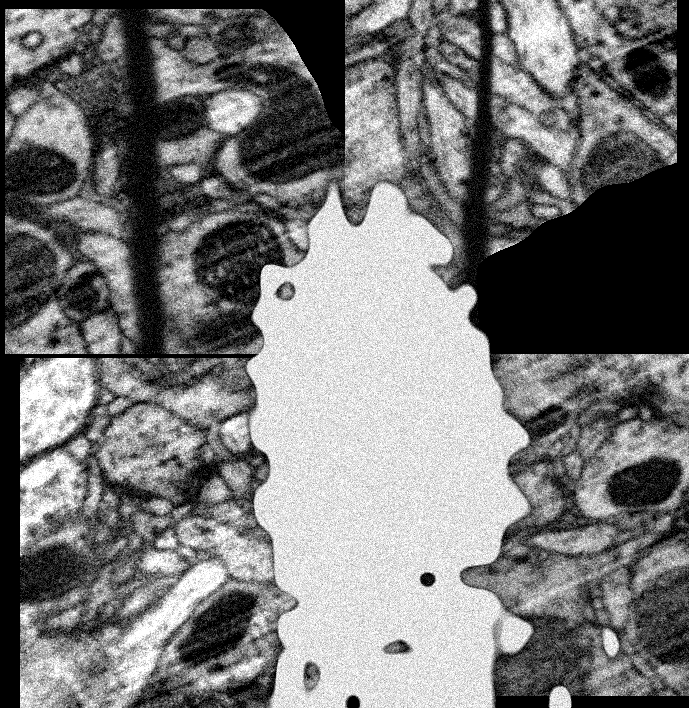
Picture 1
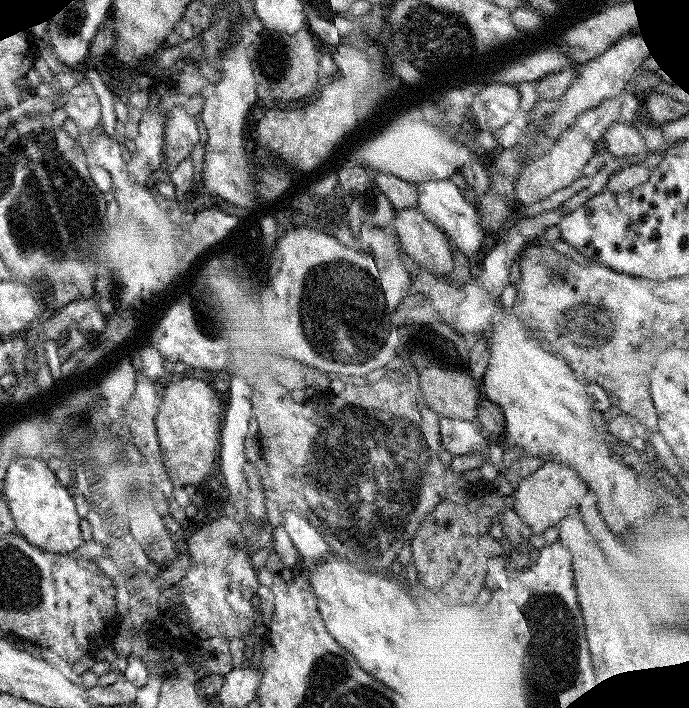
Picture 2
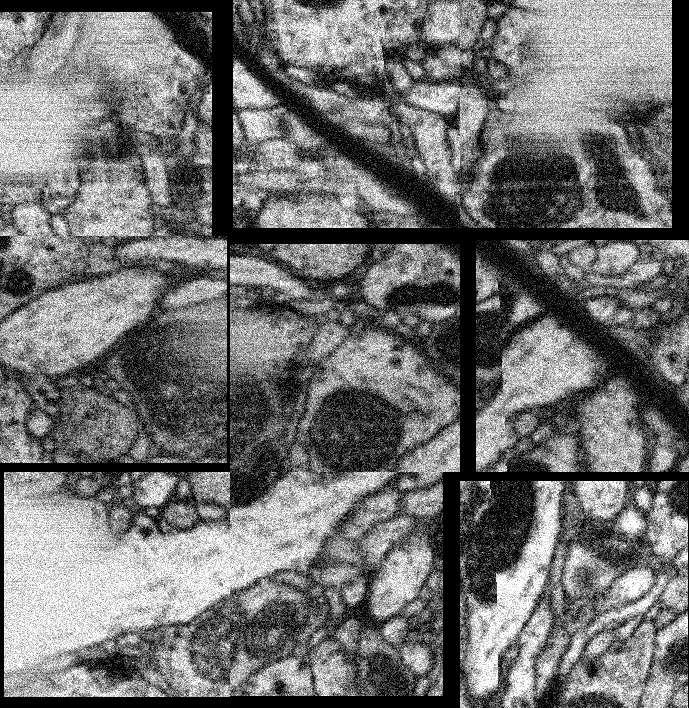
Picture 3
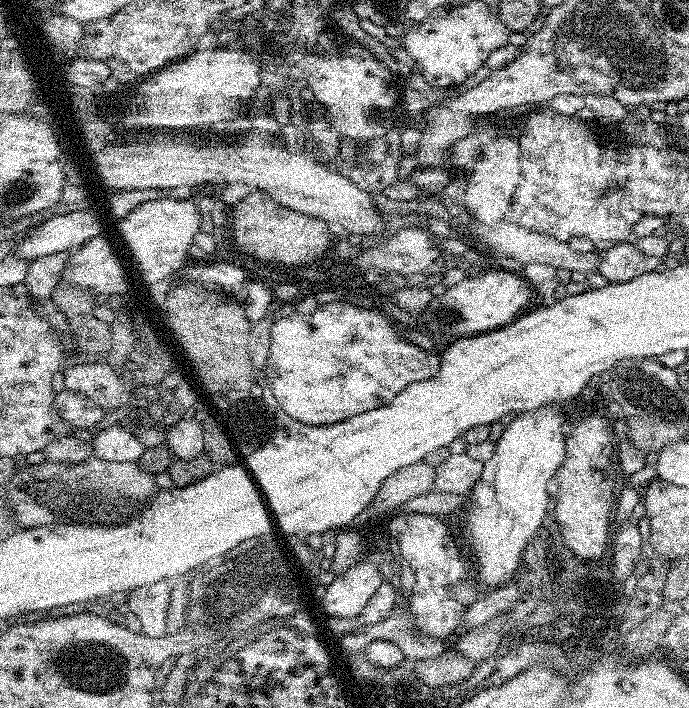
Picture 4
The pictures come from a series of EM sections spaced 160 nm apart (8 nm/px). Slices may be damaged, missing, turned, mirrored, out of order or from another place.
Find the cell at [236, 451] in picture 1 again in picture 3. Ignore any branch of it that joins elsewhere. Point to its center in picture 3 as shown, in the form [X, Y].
[155, 490]

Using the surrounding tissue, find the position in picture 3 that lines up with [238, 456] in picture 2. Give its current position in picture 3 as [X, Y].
[261, 278]

